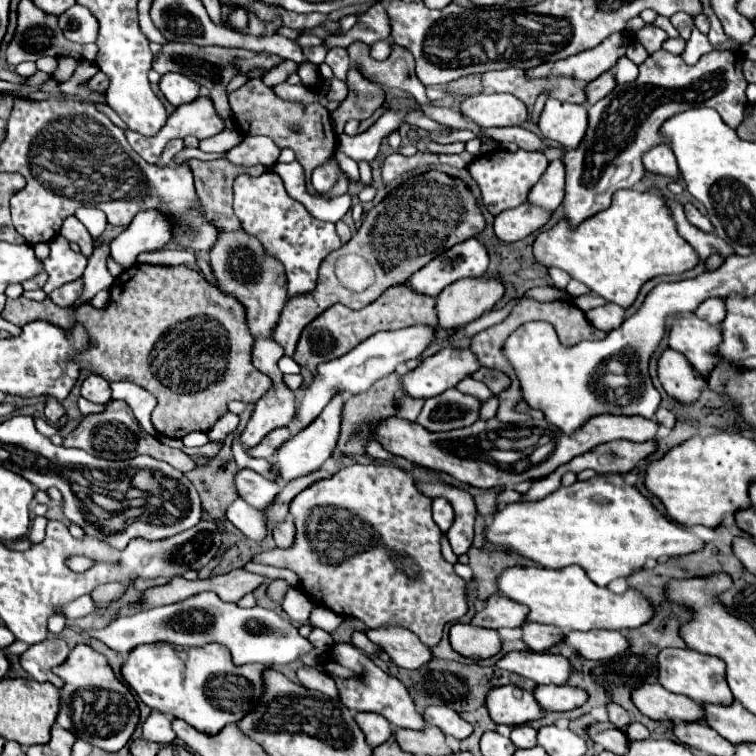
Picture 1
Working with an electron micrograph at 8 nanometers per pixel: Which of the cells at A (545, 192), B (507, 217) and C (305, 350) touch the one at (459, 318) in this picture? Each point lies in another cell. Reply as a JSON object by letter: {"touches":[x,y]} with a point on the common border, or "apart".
{"A":"apart","B":"apart","C":{"touches":[436,312]}}

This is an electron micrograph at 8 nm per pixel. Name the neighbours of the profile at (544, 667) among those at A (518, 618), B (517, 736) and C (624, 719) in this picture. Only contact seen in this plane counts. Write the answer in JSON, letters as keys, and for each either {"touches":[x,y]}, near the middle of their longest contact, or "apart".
{"A":"apart","B":"apart","C":"apart"}

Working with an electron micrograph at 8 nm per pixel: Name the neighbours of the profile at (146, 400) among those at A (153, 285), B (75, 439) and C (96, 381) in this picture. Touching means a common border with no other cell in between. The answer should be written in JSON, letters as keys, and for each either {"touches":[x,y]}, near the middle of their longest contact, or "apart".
{"A":{"touches":[145,391]},"B":{"touches":[134,416]},"C":{"touches":[110,390]}}

